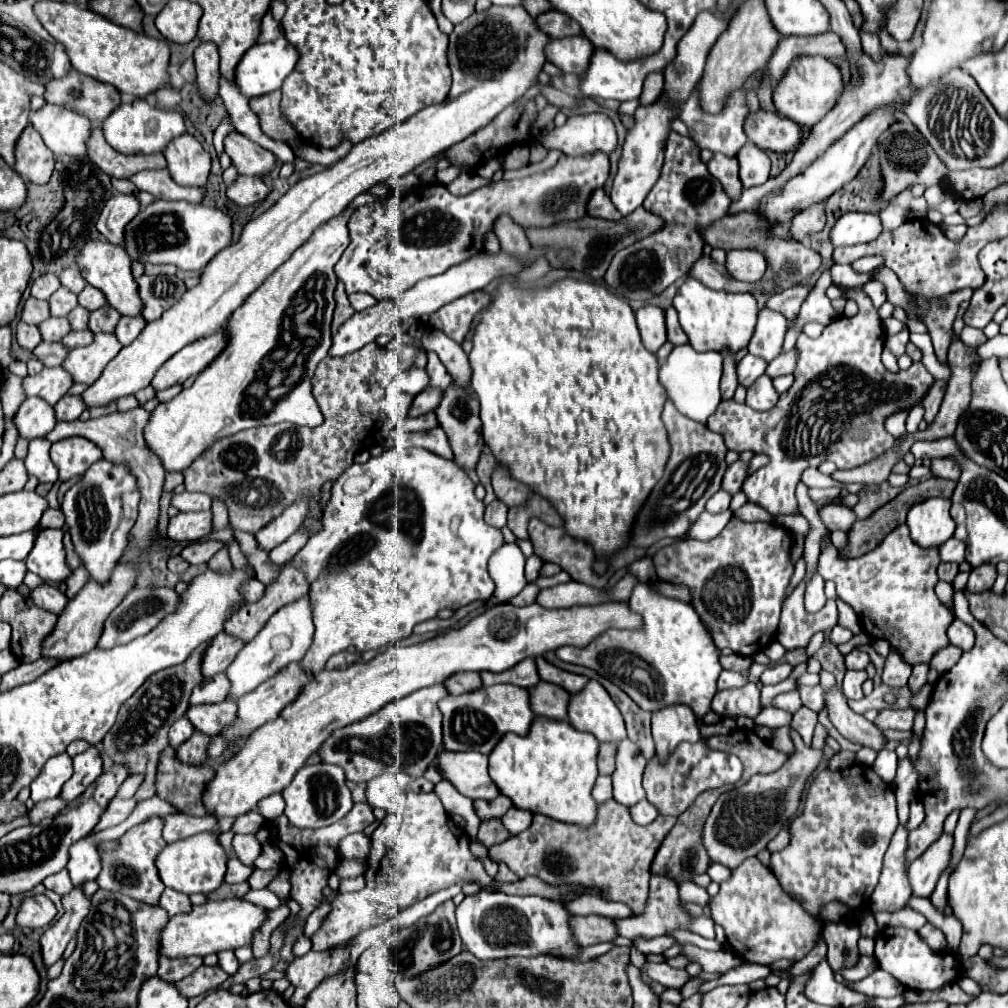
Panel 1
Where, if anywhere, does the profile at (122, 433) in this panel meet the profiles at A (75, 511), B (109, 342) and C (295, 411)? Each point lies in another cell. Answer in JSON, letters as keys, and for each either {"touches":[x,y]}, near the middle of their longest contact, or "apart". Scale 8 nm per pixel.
{"A":{"touches":[136,487]},"B":"apart","C":{"touches":[149,447]}}

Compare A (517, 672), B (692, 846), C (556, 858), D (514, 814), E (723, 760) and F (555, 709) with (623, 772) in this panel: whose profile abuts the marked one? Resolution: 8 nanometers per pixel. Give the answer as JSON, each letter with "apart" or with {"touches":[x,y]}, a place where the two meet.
{"A":"apart","B":"apart","C":{"touches":[620,802]},"D":"apart","E":{"touches":[642,779]},"F":"apart"}

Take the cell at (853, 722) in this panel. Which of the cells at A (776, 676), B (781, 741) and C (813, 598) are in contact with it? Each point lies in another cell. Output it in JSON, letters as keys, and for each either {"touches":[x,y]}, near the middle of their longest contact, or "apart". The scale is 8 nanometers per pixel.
{"A":"apart","B":"apart","C":"apart"}

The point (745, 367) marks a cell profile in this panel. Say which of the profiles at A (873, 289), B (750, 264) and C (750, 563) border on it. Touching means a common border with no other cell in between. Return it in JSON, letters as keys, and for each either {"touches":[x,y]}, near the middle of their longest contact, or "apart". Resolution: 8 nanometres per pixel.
{"A":"apart","B":"apart","C":"apart"}

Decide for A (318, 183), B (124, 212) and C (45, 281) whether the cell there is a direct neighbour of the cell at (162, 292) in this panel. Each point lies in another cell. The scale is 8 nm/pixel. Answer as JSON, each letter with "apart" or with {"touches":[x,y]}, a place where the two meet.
{"A":{"touches":[167,308]},"B":"apart","C":"apart"}

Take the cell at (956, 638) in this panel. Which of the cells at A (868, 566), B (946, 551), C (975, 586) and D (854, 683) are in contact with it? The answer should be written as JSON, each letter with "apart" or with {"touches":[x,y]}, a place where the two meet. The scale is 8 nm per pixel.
{"A":{"touches":[947,631]},"B":"apart","C":"apart","D":"apart"}

